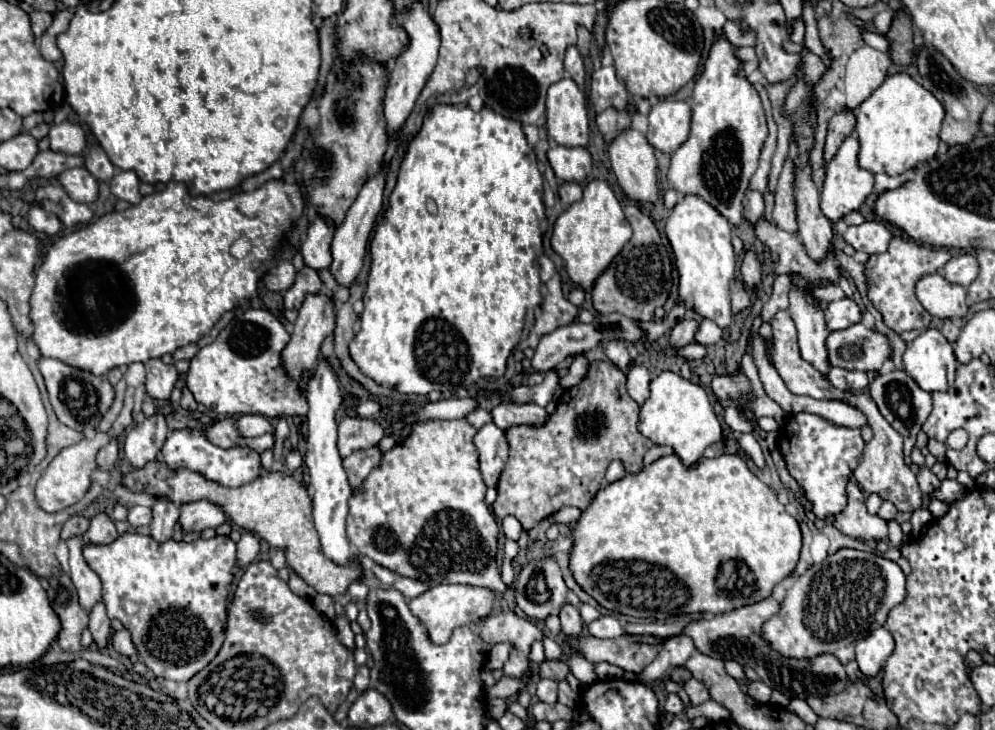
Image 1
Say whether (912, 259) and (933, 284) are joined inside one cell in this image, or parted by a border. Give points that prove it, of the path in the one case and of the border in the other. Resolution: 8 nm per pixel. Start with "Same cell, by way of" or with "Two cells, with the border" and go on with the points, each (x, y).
Two cells, with the border (934, 320), (933, 315), (930, 315), (922, 307), (922, 304), (915, 296), (915, 288), (916, 283), (922, 277), (934, 273), (942, 273)

